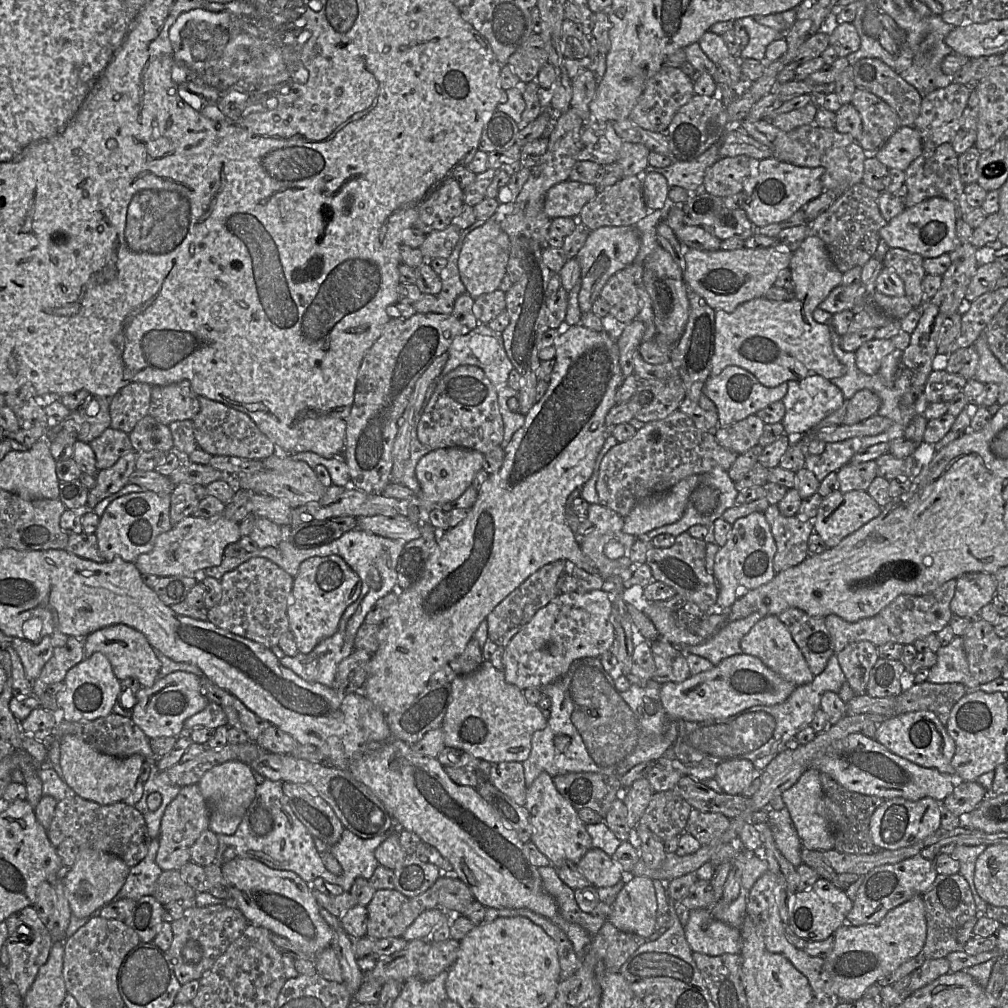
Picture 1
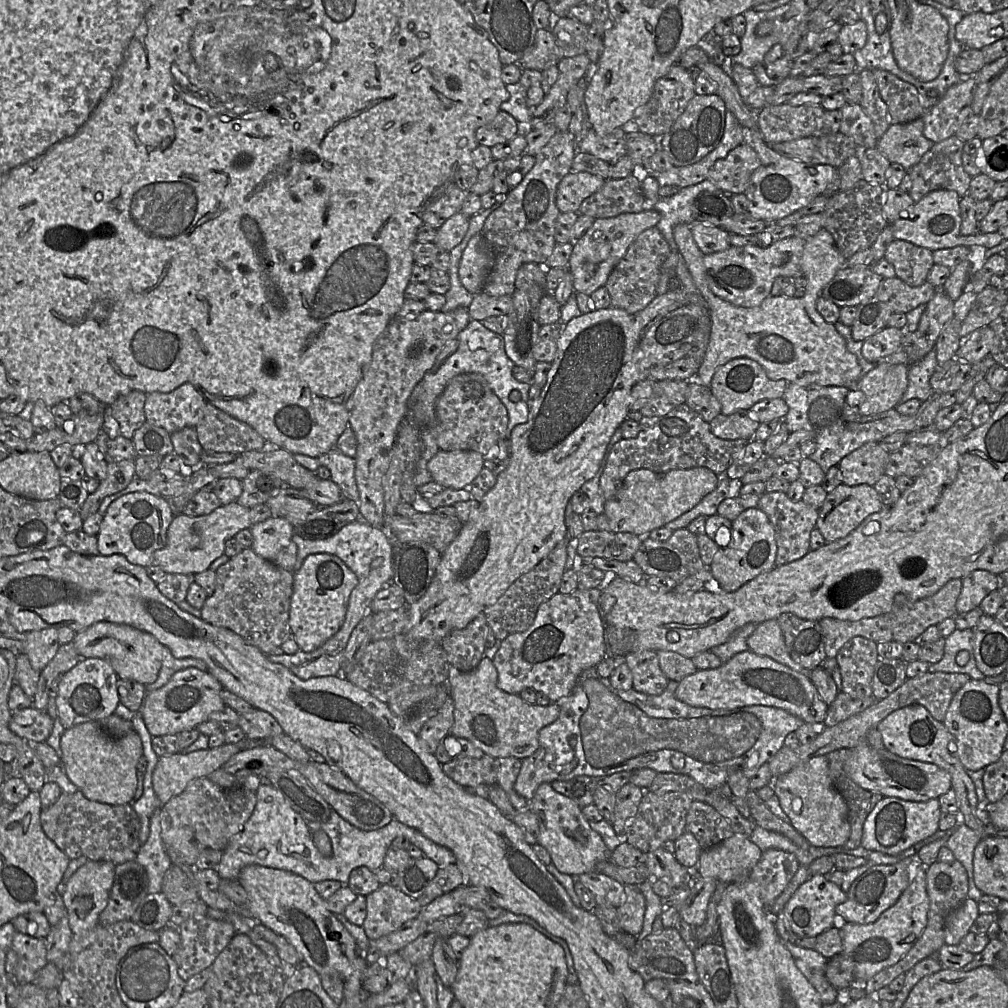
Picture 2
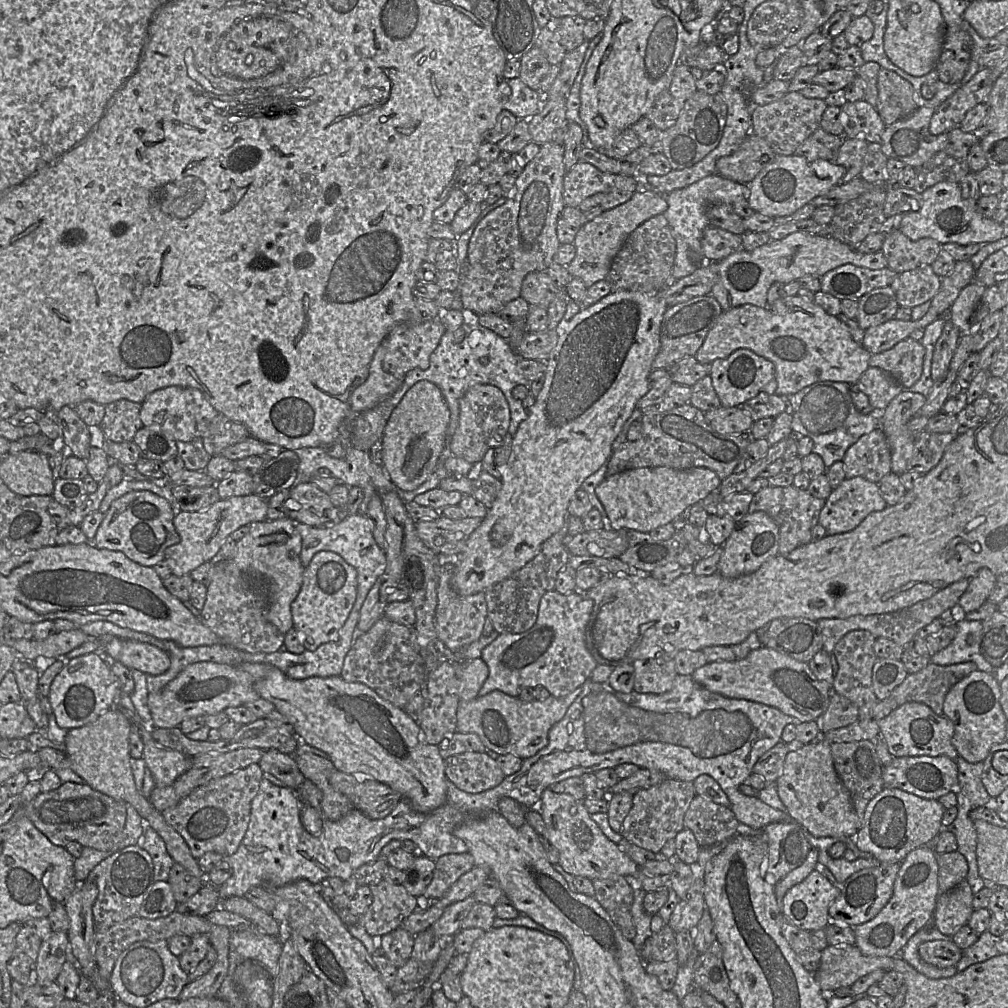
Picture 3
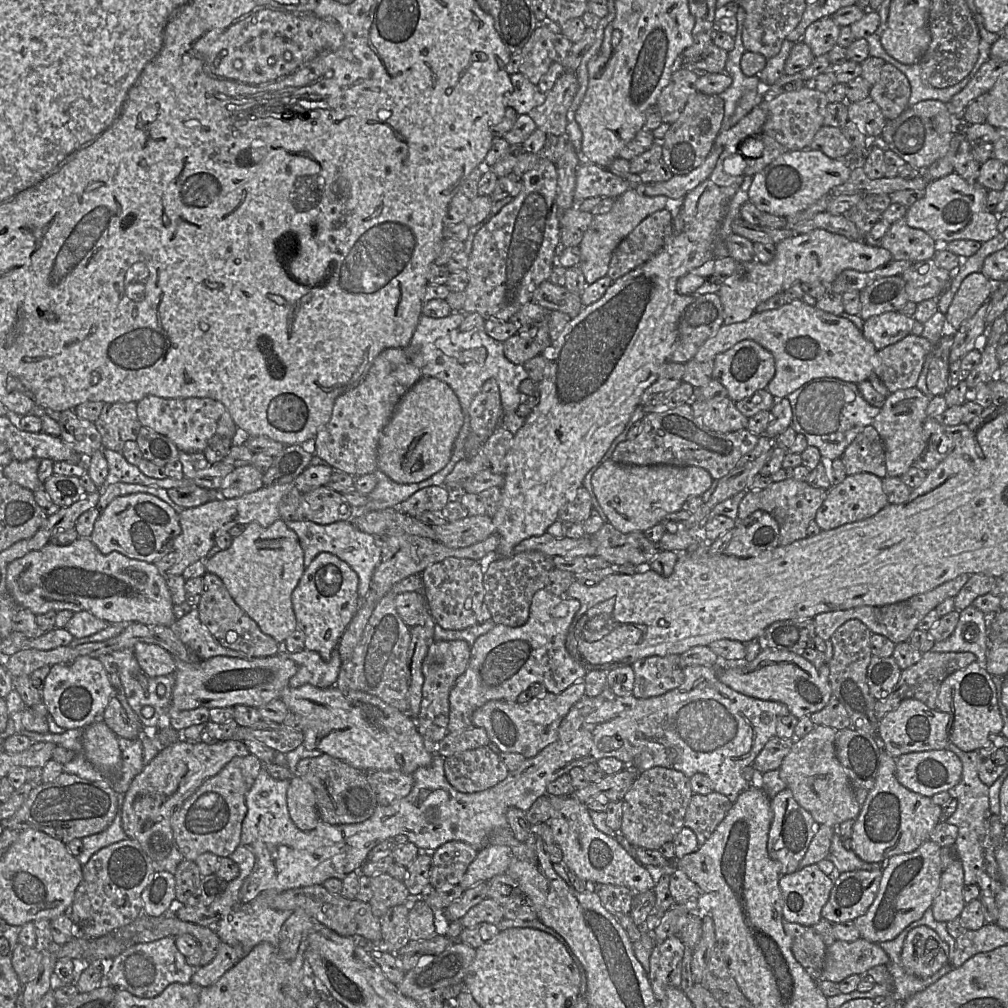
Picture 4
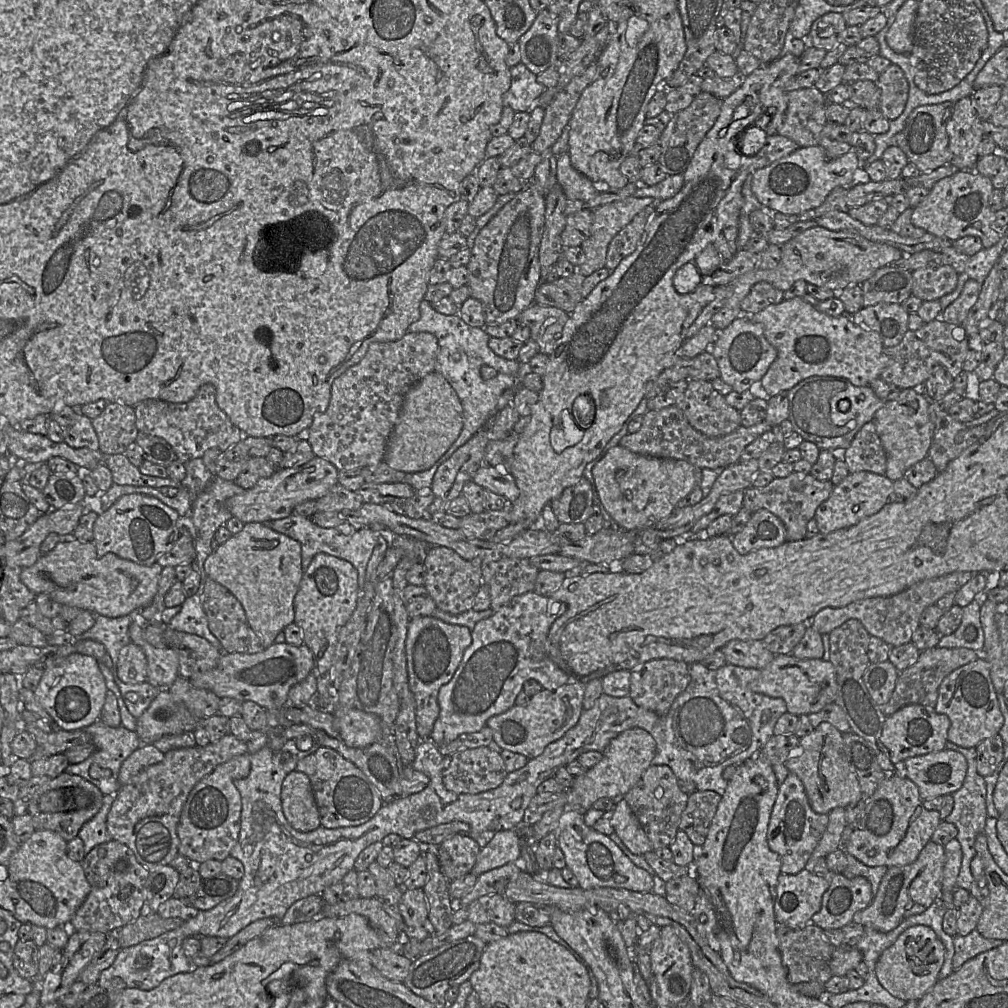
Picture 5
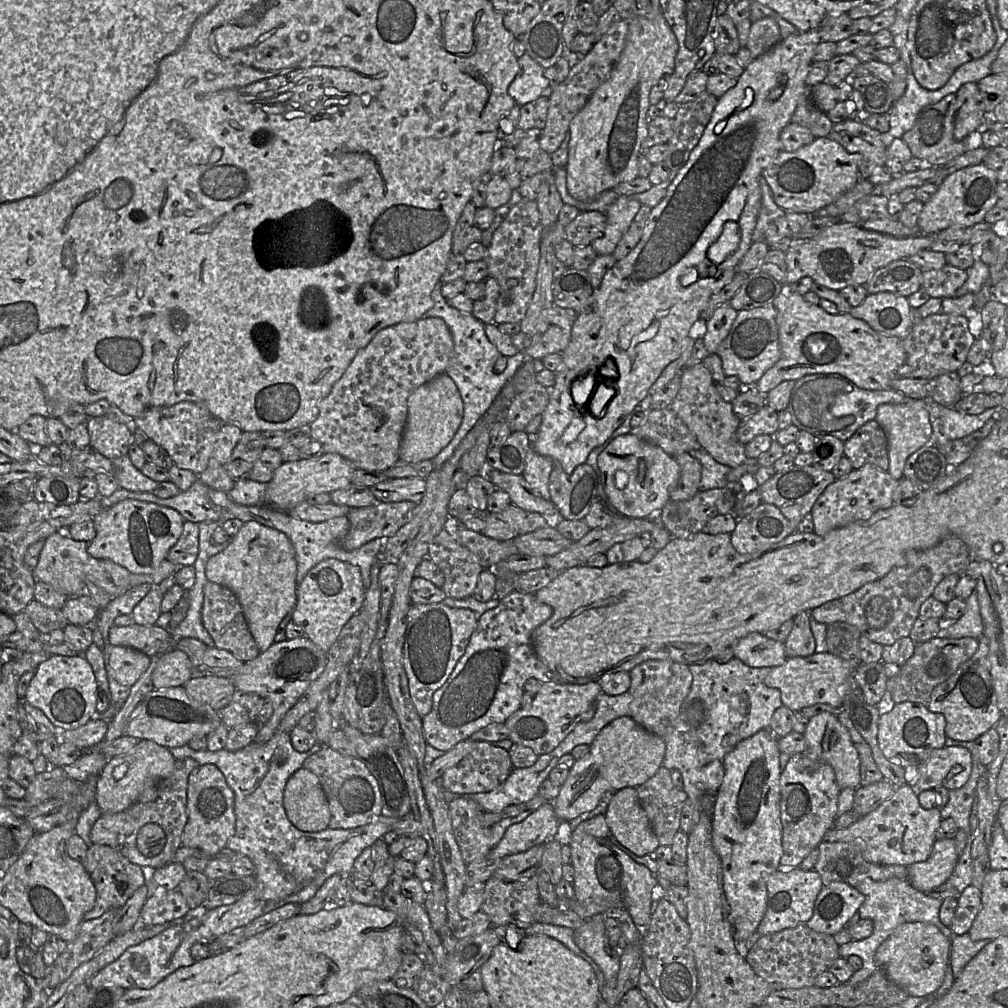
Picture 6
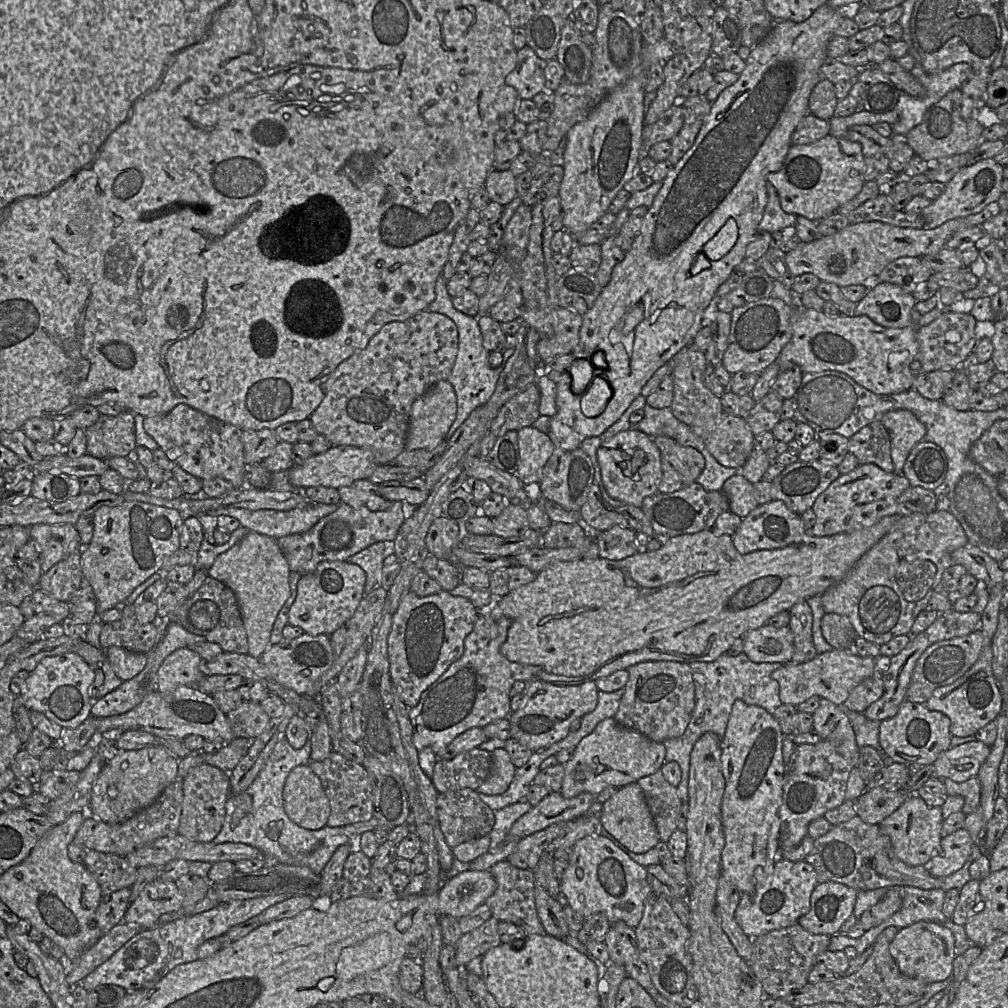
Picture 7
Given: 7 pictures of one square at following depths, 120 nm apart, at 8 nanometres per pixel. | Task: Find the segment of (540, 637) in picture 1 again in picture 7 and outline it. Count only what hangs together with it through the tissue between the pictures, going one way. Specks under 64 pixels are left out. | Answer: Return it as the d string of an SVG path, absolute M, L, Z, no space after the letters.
M480 610L472 632L464 640L462 656L422 694L419 703L410 708L409 717L413 725L413 745L418 751L428 747L438 756L454 740L456 736L473 727L484 727L487 724L508 718L511 714L510 690L517 680L536 680L532 668L518 662L508 660L501 654L500 648L507 638L512 620L506 616L492 618L487 610Z

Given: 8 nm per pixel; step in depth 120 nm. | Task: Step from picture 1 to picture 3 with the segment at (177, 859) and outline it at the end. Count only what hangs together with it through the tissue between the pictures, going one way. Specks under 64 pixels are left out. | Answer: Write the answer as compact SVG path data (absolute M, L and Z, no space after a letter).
M258 763L239 769L198 787L178 804L161 812L165 821L180 834L196 860L206 852L231 856L247 830L251 802L258 792L263 772Z

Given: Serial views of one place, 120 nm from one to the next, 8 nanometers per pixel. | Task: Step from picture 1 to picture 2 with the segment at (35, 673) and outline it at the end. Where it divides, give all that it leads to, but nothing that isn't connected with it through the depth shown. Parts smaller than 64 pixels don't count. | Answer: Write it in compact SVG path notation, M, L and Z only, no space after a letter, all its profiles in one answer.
M50 627L30 631L23 642L23 653L28 657L32 668L41 672L55 656L60 647L57 628Z

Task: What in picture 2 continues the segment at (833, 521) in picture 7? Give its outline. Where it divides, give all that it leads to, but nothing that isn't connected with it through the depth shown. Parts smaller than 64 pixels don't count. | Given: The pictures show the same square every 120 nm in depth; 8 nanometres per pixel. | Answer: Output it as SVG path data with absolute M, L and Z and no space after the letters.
M841 483L829 492L818 510L816 528L826 543L849 535L883 504L875 488L868 484L849 486Z

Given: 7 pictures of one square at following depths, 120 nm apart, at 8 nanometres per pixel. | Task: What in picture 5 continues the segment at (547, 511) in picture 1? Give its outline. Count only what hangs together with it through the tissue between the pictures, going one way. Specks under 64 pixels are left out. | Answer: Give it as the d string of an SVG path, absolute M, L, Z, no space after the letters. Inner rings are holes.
M786 54L782 57L778 57L775 61L769 64L762 64L754 72L746 76L743 83L731 95L723 99L719 117L717 118L713 127L707 132L701 143L698 145L691 162L683 173L684 183L680 191L673 197L658 204L654 213L650 216L646 224L644 233L636 250L629 256L625 257L616 267L616 269L608 276L608 278L601 281L570 314L562 335L557 341L556 348L552 354L548 355L549 364L547 366L546 373L542 377L543 388L539 392L539 400L533 406L533 410L530 415L530 422L520 434L519 441L514 448L514 458L510 467L510 473L515 478L517 487L519 489L519 496L507 507L509 511L510 523L520 522L525 526L526 529L534 525L539 525L540 515L543 507L550 503L553 499L559 497L565 488L576 484L581 479L585 466L600 455L607 443L621 430L625 421L638 407L640 401L645 396L648 385L653 383L665 369L671 367L678 359L677 351L681 348L686 340L687 330L694 323L704 307L714 299L714 287L700 284L691 293L679 294L673 285L674 276L676 272L685 264L690 262L695 263L696 257L710 245L712 245L721 255L721 264L729 262L737 253L736 238L739 233L739 218L741 209L743 207L743 197L741 193L743 183L749 174L753 174L756 170L762 169L770 164L766 158L766 144L756 155L747 156L740 151L738 142L742 134L751 127L758 127L764 130L767 136L778 134L777 131L784 121L788 106L788 92L786 92L786 83L792 77L798 74L799 64L800 57L796 57L792 54ZM580 395L591 397L595 406L595 416L591 424L587 427L580 427L578 425L578 420L576 422L573 417L573 403Z

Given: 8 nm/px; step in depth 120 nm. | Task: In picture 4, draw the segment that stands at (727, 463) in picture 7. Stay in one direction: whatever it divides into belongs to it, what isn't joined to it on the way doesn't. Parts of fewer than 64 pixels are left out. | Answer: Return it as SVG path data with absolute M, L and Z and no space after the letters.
M715 397L705 401L691 400L693 414L697 421L708 429L729 433L745 429L748 417L743 415L729 397Z

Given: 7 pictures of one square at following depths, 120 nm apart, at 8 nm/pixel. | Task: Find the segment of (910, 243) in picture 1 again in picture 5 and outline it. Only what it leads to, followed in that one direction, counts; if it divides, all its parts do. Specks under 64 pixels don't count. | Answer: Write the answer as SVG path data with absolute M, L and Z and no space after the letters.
M957 171L934 184L927 197L913 209L912 224L935 236L954 242L964 236L977 236L984 248L1000 240L995 212L989 206L994 190L991 180L976 171Z

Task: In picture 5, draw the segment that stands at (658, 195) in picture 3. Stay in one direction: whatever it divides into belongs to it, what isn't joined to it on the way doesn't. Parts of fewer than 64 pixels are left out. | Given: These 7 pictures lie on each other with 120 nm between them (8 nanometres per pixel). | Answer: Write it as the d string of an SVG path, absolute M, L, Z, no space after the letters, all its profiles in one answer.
M628 196L594 209L590 236L581 244L585 253L585 262L578 267L578 273L586 277L605 267L607 251L612 239L644 208L655 207L659 203L652 197Z

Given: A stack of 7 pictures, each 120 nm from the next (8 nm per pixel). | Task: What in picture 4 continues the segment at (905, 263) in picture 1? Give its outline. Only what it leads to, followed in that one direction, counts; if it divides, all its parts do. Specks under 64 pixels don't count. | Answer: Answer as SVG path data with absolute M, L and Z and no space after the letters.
M905 217L894 222L889 227L880 247L887 249L891 253L893 260L907 260L912 264L933 259L936 253L936 242L923 230L908 226Z

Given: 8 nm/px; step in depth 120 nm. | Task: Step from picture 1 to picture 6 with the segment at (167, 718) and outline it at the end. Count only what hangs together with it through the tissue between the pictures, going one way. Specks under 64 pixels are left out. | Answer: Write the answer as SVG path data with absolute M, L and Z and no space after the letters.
M304 635L300 638L274 642L256 658L244 662L242 669L233 677L226 677L233 681L237 690L256 693L272 702L273 714L266 723L259 726L255 742L264 743L273 736L285 713L323 673L326 664L327 653Z

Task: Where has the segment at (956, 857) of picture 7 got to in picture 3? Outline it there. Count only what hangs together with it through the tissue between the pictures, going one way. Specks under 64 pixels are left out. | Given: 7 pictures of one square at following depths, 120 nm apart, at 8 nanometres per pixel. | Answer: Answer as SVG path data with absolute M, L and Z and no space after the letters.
M927 845L920 846L909 852L900 862L893 893L887 904L871 920L854 927L855 945L867 956L899 956L908 940L932 923L937 897L937 854Z

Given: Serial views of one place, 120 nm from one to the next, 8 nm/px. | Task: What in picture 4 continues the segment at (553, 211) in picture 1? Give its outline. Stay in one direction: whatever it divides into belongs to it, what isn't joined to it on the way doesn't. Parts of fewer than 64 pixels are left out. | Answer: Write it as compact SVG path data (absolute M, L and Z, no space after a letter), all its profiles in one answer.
M580 160L576 169L574 203L592 197L616 199L629 189L630 182L625 178L614 175L607 168Z

